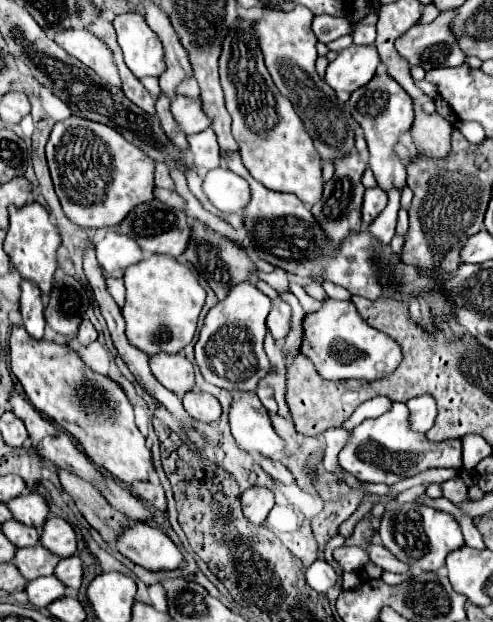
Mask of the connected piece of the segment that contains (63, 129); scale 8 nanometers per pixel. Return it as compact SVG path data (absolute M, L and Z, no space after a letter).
M76 115L56 123L46 143L46 159L64 213L80 227L114 227L132 207L154 199L154 161L102 123Z

